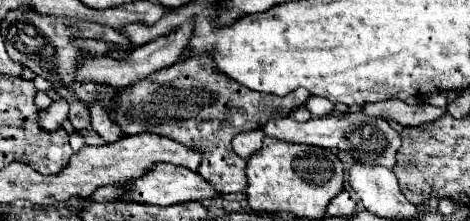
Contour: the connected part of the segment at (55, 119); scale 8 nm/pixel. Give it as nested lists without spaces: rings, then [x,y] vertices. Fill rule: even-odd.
[[[64,99],[54,101],[48,109],[44,109],[40,113],[40,125],[42,125],[42,129],[46,129],[46,131],[58,129],[62,125],[62,121],[68,117],[68,109],[70,109],[68,101],[64,101]]]

